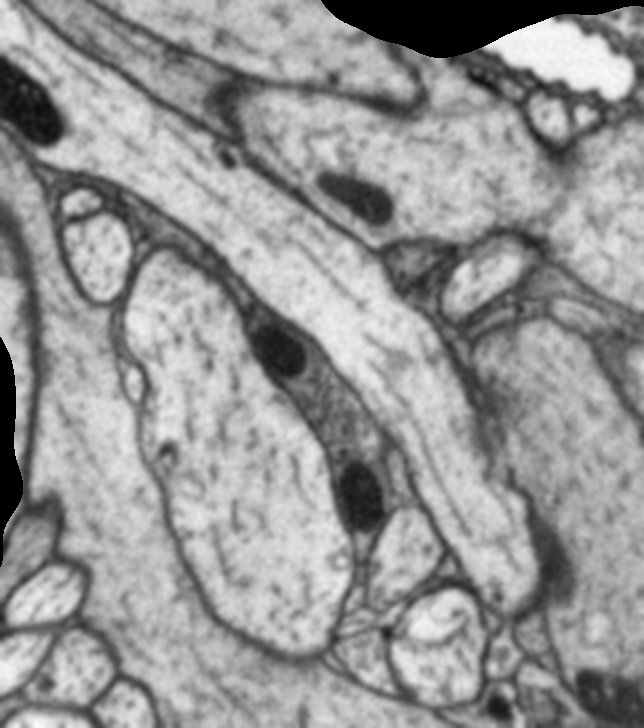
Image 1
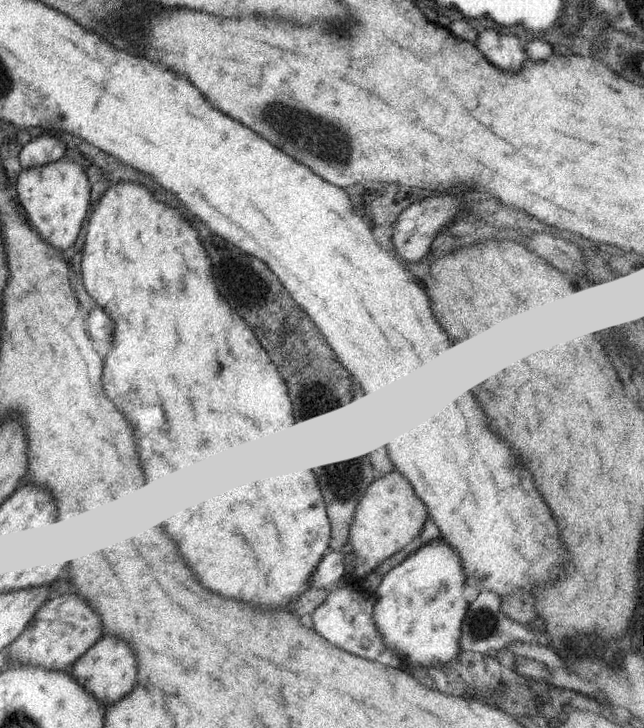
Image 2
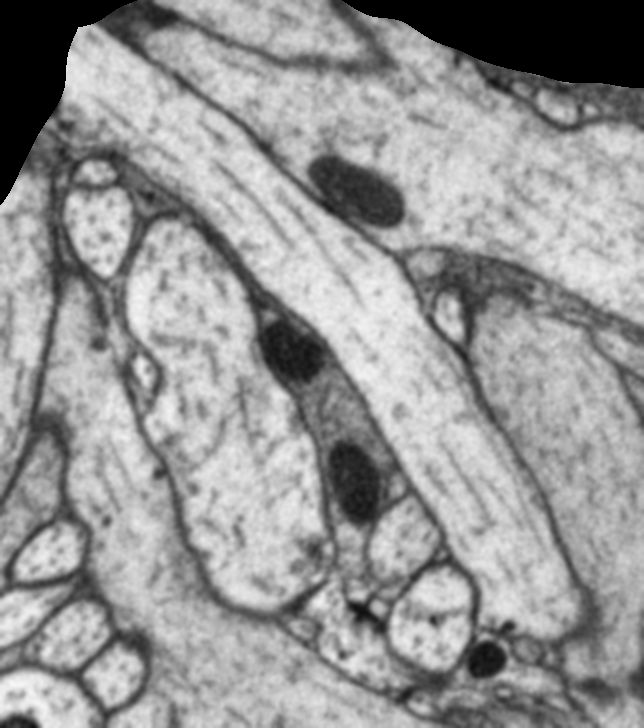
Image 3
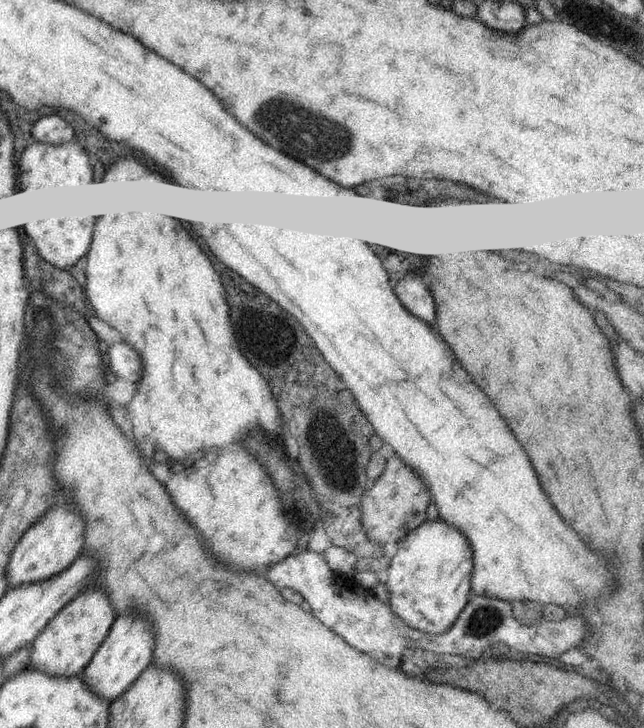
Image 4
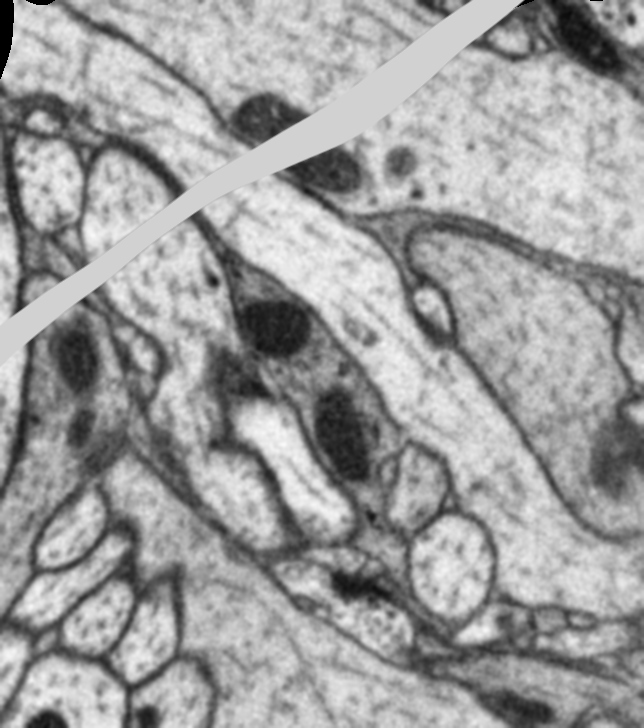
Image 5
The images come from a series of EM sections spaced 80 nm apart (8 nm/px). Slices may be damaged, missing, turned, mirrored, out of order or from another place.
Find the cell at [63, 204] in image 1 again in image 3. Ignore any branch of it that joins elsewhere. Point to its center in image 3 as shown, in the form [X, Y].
[93, 172]

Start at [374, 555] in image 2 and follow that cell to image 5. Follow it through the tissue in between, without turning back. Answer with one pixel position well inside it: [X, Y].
[416, 498]

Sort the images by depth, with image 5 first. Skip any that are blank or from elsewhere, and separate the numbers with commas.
5, 4, 3, 2, 1

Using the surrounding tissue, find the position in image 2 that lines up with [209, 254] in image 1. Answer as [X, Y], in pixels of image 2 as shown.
[163, 193]

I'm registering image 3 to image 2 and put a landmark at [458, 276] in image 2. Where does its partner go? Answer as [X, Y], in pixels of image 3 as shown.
[498, 352]

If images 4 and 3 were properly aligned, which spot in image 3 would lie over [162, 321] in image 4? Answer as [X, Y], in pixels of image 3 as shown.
[195, 337]

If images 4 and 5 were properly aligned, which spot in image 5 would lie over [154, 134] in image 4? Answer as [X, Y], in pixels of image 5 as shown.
[143, 134]

